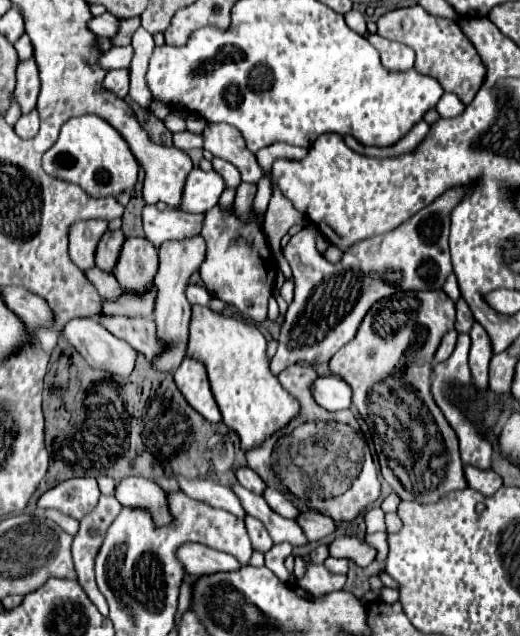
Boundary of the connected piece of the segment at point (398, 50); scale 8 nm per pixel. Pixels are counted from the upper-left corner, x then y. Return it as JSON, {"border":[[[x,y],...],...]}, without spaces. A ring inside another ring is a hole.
{"border":[[[367,34],[365,36],[381,54],[381,64],[391,70],[391,72],[401,72],[401,68],[413,68],[413,60],[415,60],[415,52],[411,48],[407,48],[405,44],[393,42],[393,40],[385,40],[379,34]]]}

